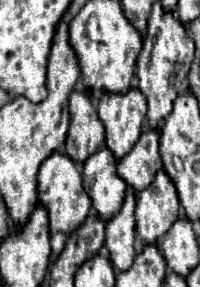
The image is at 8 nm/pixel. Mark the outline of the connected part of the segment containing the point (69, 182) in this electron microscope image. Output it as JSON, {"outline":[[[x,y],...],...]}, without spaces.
{"outline":[[[55,151],[41,163],[37,179],[39,179],[39,187],[37,187],[39,201],[47,207],[51,233],[63,231],[69,235],[69,231],[73,231],[73,227],[77,227],[77,223],[81,223],[81,219],[85,219],[85,215],[89,215],[91,209],[91,197],[83,189],[83,179],[77,163],[69,155]]]}

